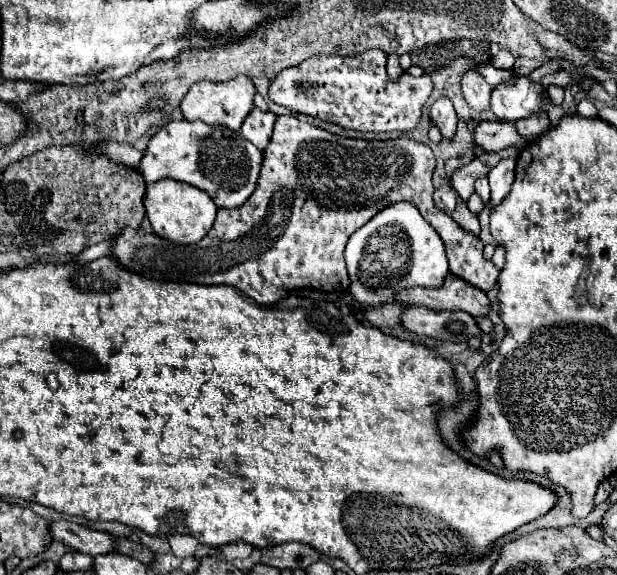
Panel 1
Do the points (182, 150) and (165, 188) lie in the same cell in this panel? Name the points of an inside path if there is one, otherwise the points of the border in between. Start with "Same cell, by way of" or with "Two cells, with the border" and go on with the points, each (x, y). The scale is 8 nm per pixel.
Two cells, with the border (147, 184), (157, 183), (160, 179), (170, 178), (174, 181), (193, 185), (208, 193), (218, 208)

